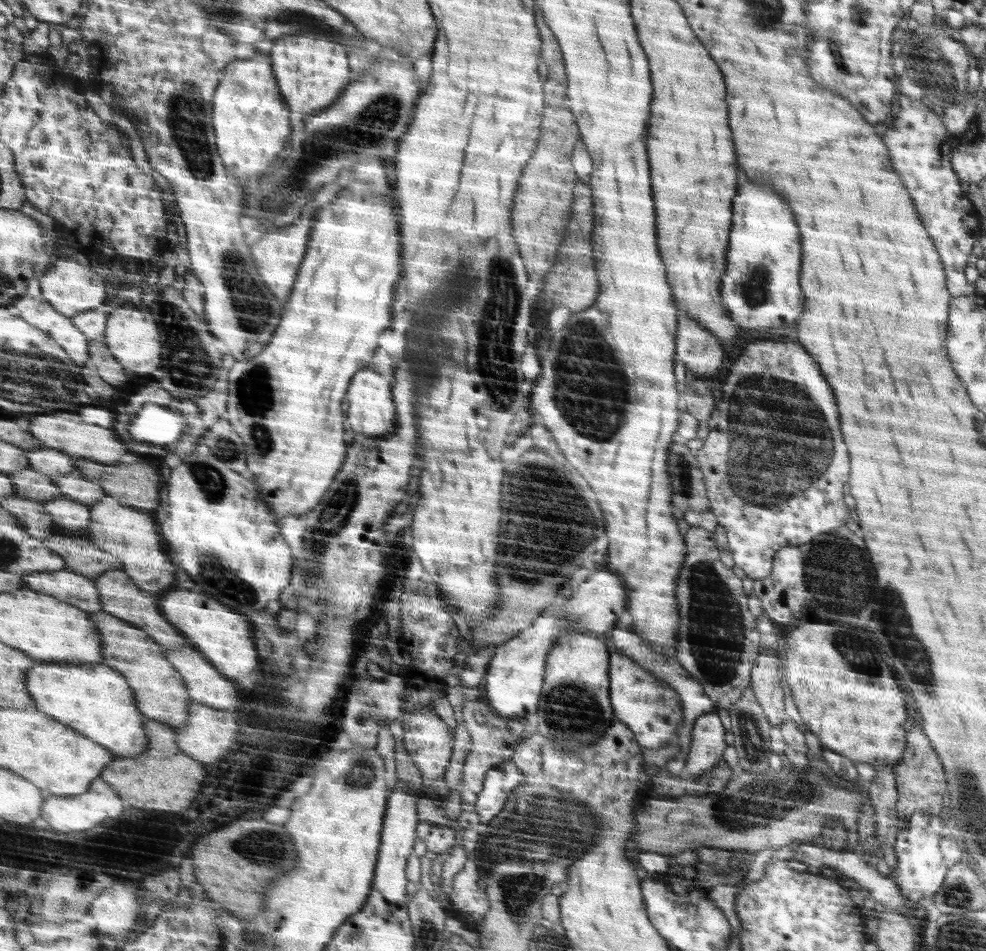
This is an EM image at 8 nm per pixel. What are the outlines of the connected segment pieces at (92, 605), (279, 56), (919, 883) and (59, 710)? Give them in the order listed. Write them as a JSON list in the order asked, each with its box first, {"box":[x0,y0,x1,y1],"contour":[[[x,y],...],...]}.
[{"box":[25,568,105,614],"contour":[[[66,568],[52,572],[34,572],[26,575],[25,580],[28,588],[56,596],[90,614],[105,611],[101,590],[95,578],[85,576],[84,573]]]},{"box":[270,36,350,116],"contour":[[[282,36],[286,40],[278,40],[272,46],[270,60],[273,64],[274,76],[277,78],[281,96],[290,108],[290,112],[310,116],[314,112],[320,112],[328,108],[346,88],[350,82],[350,68],[348,68],[348,56],[344,48],[328,38],[322,36]]]},{"box":[889,825,946,903],"contour":[[[907,825],[897,834],[894,851],[896,851],[898,866],[894,870],[890,869],[889,877],[900,885],[901,893],[915,903],[925,896],[932,898],[942,888],[942,880],[946,876],[946,864],[944,864],[939,842],[943,833],[936,832],[931,827],[921,830],[912,829]]]},{"box":[28,662,150,758],"contour":[[[43,662],[28,672],[28,688],[36,699],[35,708],[47,712],[92,740],[114,748],[122,756],[136,758],[150,748],[150,735],[146,731],[148,718],[140,711],[136,701],[136,691],[124,673],[102,663]]]}]

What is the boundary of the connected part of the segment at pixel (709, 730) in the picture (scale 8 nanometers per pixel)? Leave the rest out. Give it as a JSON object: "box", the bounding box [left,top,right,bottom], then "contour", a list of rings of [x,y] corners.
{"box":[683,710,728,780],"contour":[[[714,710],[703,714],[694,722],[690,751],[687,752],[684,764],[684,772],[687,774],[683,778],[698,780],[718,764],[728,746],[724,740],[725,733],[722,720]]]}

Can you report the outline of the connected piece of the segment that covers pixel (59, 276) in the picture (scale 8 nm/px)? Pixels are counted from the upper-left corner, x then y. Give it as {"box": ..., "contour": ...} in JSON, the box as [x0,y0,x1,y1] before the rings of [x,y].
{"box":[41,258,108,316],"contour":[[[62,258],[58,262],[58,268],[46,272],[48,276],[41,278],[44,294],[50,303],[54,304],[60,312],[64,312],[66,316],[78,316],[80,312],[86,310],[94,310],[106,304],[108,300],[108,278],[100,276],[94,268],[90,266],[82,266],[76,258]]]}

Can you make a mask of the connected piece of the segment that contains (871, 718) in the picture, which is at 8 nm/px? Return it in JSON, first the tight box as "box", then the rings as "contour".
{"box":[784,622,908,767],"contour":[[[844,622],[802,624],[788,634],[784,662],[784,674],[802,722],[826,748],[855,763],[873,767],[898,764],[908,746],[902,728],[908,718],[904,692],[864,628]]]}

